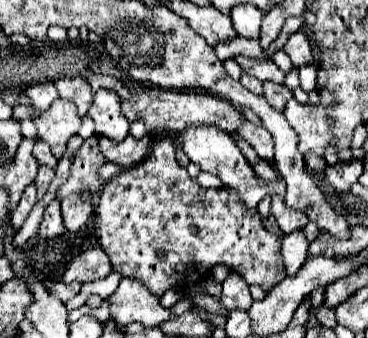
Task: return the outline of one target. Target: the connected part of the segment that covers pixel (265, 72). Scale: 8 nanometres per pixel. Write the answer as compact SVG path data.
M234 57L238 65L248 73L258 77L260 81L274 81L274 83L284 83L286 73L268 57L268 59L248 59L248 57Z

